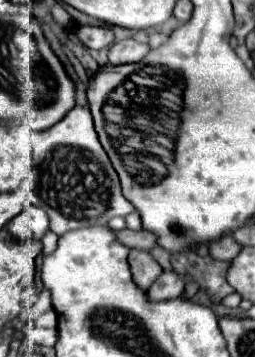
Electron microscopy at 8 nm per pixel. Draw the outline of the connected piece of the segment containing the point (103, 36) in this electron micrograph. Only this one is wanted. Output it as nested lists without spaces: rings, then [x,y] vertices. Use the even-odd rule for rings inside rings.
[[[82,26],[76,30],[76,36],[88,46],[88,48],[106,48],[114,42],[114,34],[110,28],[104,26]]]

